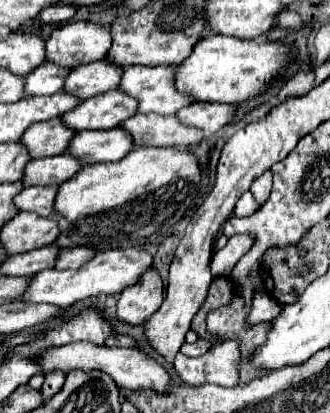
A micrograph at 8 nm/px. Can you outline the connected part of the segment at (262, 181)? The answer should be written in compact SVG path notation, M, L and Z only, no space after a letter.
M266 171L264 175L260 175L260 177L252 183L250 193L254 195L254 199L256 199L258 205L264 205L264 203L268 201L268 197L270 197L270 189L272 189L272 173Z

